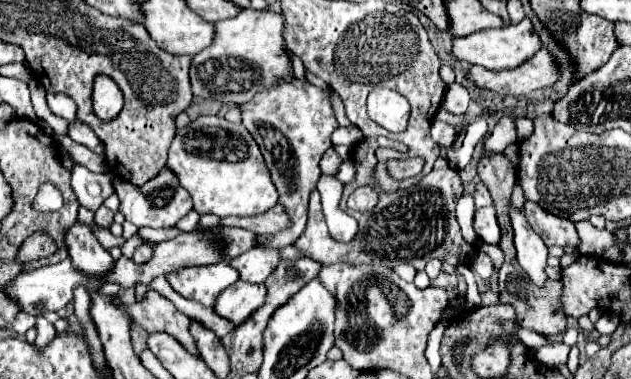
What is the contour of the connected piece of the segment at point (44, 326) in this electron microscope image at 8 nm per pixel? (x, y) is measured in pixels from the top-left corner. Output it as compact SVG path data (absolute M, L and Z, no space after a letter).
M43 316L37 318L37 326L35 328L37 328L37 340L35 342L41 342L41 348L47 346L55 338L55 334L57 334L55 328L53 328L53 324L47 322Z

